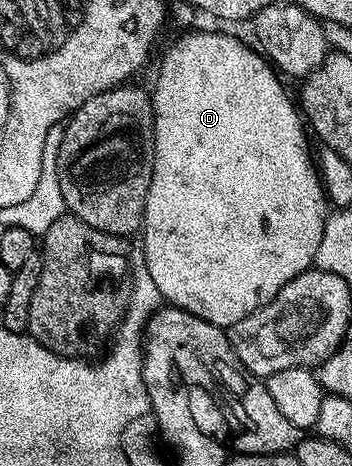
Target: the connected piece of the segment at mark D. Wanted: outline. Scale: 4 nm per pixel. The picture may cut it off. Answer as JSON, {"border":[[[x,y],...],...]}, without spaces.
{"border":[[[196,29],[193,33],[184,33],[165,51],[164,58],[160,61],[160,70],[156,73],[156,86],[151,86],[150,89],[154,115],[154,163],[142,226],[146,264],[155,286],[169,306],[190,311],[190,315],[198,315],[198,319],[206,319],[206,323],[221,327],[231,327],[246,319],[246,315],[270,303],[270,299],[274,299],[274,295],[278,295],[278,291],[282,291],[282,287],[286,287],[290,279],[313,268],[318,243],[322,239],[324,219],[330,209],[313,154],[312,157],[308,154],[309,134],[306,132],[301,110],[293,98],[292,101],[288,98],[277,70],[249,45],[228,33],[215,33],[212,29]]]}

